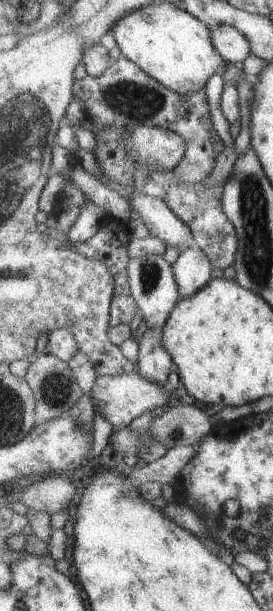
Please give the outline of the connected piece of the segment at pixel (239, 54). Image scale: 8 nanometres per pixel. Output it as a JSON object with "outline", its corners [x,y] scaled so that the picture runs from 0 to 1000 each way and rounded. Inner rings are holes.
{"outline":[[[806,41],[773,51],[773,61],[791,83],[842,105],[875,110],[919,88],[919,72],[857,41]]]}

